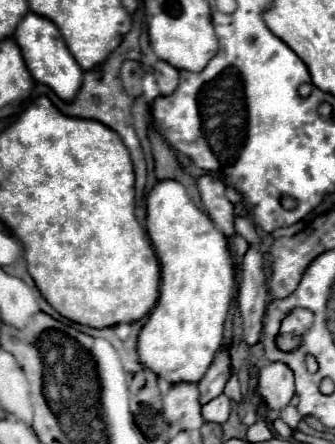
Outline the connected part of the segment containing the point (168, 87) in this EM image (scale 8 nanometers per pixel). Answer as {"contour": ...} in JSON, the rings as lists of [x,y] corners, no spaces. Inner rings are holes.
{"contour":[[[157,60],[153,64],[153,72],[155,72],[161,94],[171,94],[177,88],[177,82],[179,82],[179,70],[177,68],[173,68],[171,64],[167,64],[163,60]]]}

